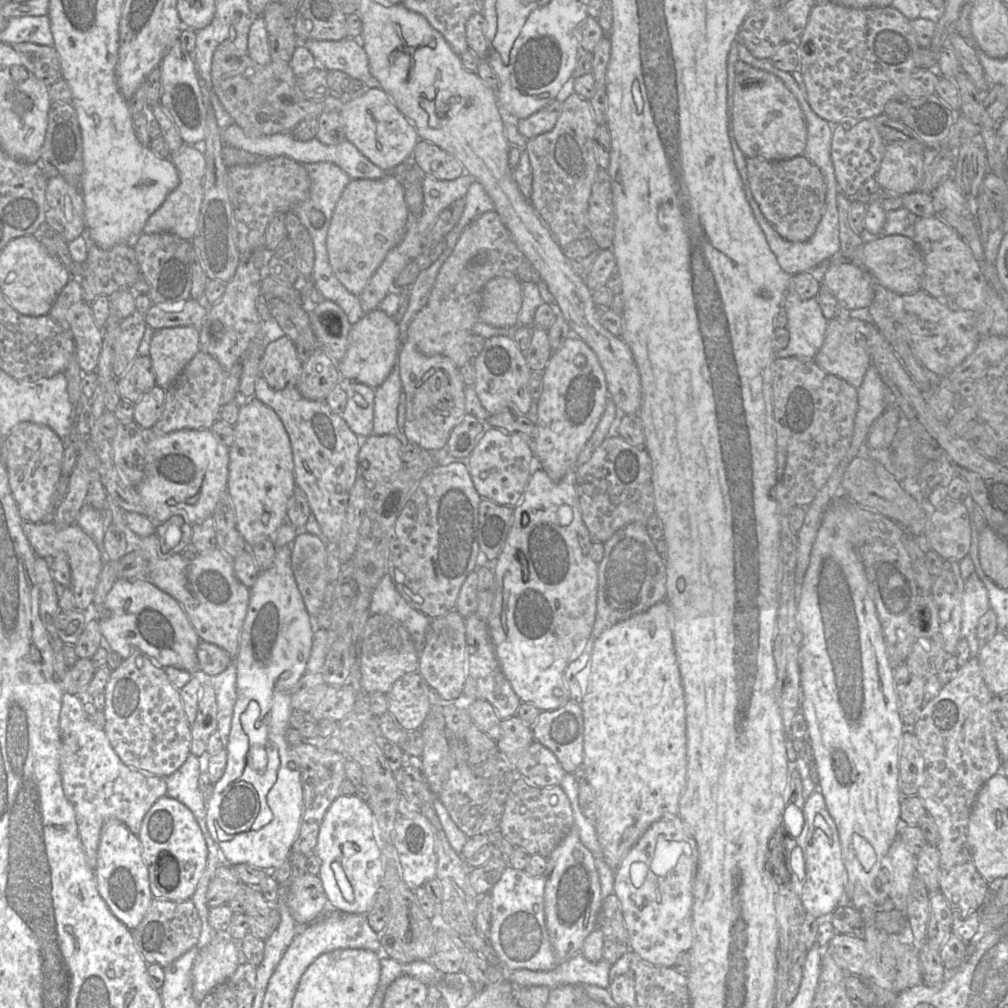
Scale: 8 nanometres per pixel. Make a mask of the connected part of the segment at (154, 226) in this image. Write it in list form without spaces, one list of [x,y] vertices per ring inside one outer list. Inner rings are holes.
[[[183,144],[176,153],[170,155],[170,160],[178,171],[179,184],[169,193],[162,205],[147,219],[142,233],[167,232],[191,241],[197,231],[200,206],[203,198],[205,156],[202,151],[194,146]]]

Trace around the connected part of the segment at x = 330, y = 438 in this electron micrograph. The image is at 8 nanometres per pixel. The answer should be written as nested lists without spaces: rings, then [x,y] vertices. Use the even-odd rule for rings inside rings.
[[[261,377],[255,384],[255,397],[272,408],[282,420],[292,447],[296,486],[304,492],[311,512],[327,541],[339,544],[346,520],[350,490],[359,475],[358,454],[361,447],[357,435],[351,431],[341,416],[331,411],[325,401],[306,399],[296,387],[275,390]]]

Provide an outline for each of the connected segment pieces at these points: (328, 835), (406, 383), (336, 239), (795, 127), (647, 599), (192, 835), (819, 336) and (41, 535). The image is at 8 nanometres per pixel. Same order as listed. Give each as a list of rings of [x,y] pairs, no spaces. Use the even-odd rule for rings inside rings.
[[[339,796],[326,811],[314,853],[320,859],[319,877],[329,909],[366,915],[383,878],[381,853],[374,838],[374,817],[360,798]]]
[[[410,340],[402,345],[397,359],[402,391],[406,397],[406,441],[427,451],[446,448],[451,431],[466,415],[466,385],[459,368],[447,357],[422,354]]]
[[[393,172],[384,177],[352,179],[334,209],[326,237],[326,248],[335,277],[353,295],[365,289],[385,256],[402,239],[408,218],[403,183]]]
[[[740,60],[734,67],[732,127],[746,158],[784,160],[803,155],[805,150],[807,127],[795,96],[777,76]]]
[[[630,523],[615,532],[604,542],[604,556],[598,563],[597,611],[591,638],[597,639],[609,627],[640,614],[666,599],[667,572],[654,541],[649,536],[646,523]]]
[[[165,795],[148,810],[137,837],[148,869],[152,896],[175,902],[190,900],[204,873],[208,856],[206,842],[191,810]]]
[[[787,290],[782,307],[787,315],[785,328],[789,332],[789,343],[776,352],[776,357],[813,360],[823,345],[828,324],[817,299],[801,299]]]
[[[23,521],[22,529],[37,556],[44,558],[67,557],[71,567],[72,582],[70,587],[74,595],[75,608],[86,610],[93,603],[99,577],[104,568],[103,555],[94,540],[78,524],[59,527],[53,522],[31,523]]]

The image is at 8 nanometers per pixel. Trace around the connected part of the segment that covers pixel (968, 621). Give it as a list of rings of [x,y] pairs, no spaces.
[[[973,573],[964,582],[961,620],[961,638],[967,640],[971,658],[977,656],[983,642],[976,636],[978,620],[989,609],[987,589],[978,575]]]

